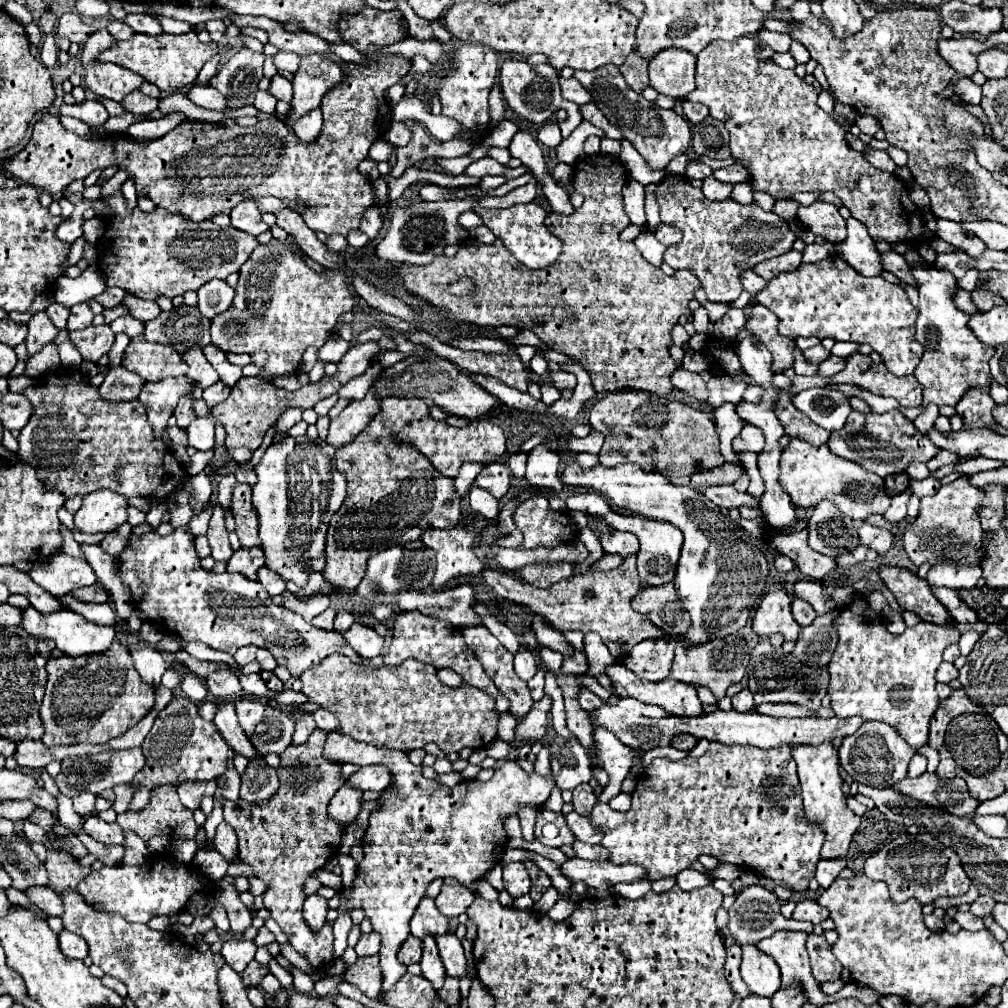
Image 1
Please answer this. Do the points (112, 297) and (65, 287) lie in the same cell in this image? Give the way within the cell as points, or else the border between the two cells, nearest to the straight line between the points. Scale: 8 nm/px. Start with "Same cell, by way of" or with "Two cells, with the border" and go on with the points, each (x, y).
Two cells, with the border (95, 300), (96, 296), (99, 296), (102, 292), (104, 292), (104, 290), (107, 290), (109, 287)

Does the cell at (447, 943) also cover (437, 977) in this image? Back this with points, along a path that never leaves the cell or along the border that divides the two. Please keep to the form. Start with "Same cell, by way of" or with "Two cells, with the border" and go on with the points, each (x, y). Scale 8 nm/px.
Two cells, with the border (435, 937), (435, 941), (439, 950), (439, 955), (442, 959), (447, 976)

